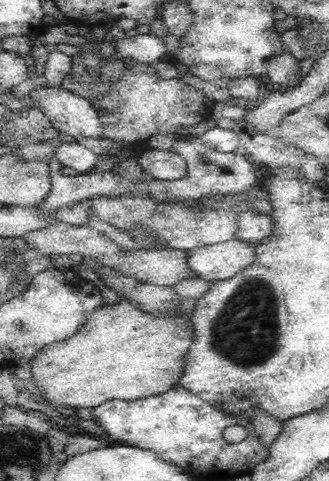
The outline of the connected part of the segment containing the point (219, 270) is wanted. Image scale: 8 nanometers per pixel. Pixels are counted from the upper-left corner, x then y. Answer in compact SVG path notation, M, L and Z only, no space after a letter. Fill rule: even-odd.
M222 240L185 251L193 277L216 283L238 273L253 260L253 249L242 240Z

